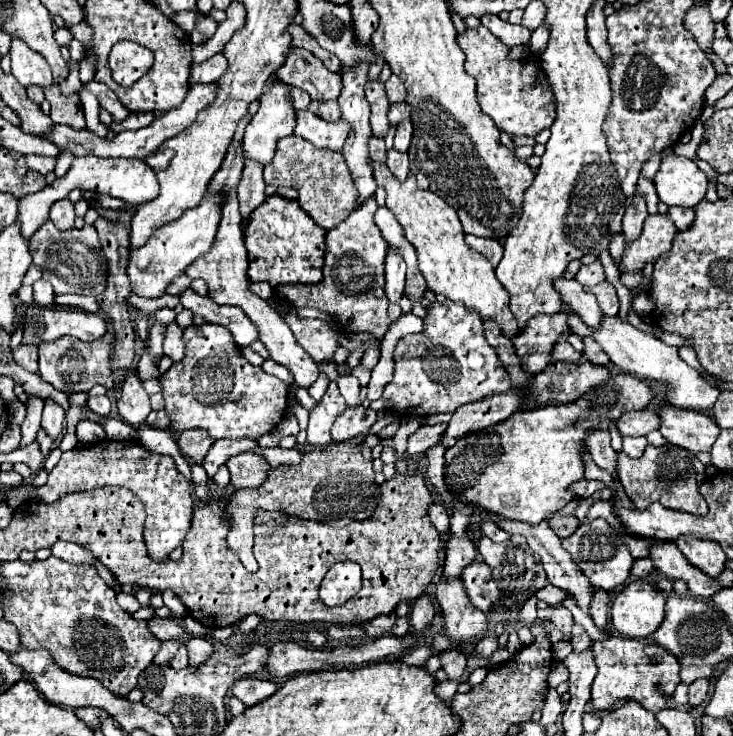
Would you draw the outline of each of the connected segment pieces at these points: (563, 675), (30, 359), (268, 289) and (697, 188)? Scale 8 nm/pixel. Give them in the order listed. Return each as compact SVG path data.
M555 663L555 665L553 665L553 669L551 669L551 673L549 673L549 685L555 689L559 683L567 681L567 677L569 677L569 673L567 673L565 665Z
M19 345L13 349L13 357L15 363L23 365L23 369L37 373L37 345Z
M251 282L249 288L253 293L257 294L264 300L268 300L274 296L274 289L272 289L272 287L267 282Z
M667 153L655 175L655 189L659 199L673 207L695 207L705 199L707 175L687 157Z

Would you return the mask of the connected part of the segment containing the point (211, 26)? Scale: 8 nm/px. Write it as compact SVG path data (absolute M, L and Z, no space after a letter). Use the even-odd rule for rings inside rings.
M199 15L193 31L189 33L191 43L195 43L195 45L207 43L207 39L215 35L215 29L217 29L217 21L213 21L213 19L207 17L207 15Z

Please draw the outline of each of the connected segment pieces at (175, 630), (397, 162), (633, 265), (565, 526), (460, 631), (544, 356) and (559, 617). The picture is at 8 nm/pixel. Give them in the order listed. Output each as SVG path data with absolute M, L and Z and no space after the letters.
M151 617L147 619L147 627L151 629L151 633L155 633L155 637L159 637L161 641L167 639L181 639L181 643L189 641L189 635L185 633L185 629L181 625L177 625L173 619L161 619L161 617Z
M389 149L387 151L387 161L385 165L391 169L391 173L399 179L399 181L405 181L407 179L407 173L409 173L409 157L407 153L399 153L395 149Z
M661 213L649 215L645 219L641 237L627 245L619 271L633 273L633 271L643 269L645 263L655 261L661 253L671 249L671 241L673 241L675 233L677 233L677 227L667 215L661 215Z
M555 515L551 521L549 521L551 529L555 531L555 535L559 539L565 539L565 537L571 537L571 533L575 533L575 529L579 527L579 521L569 515L569 517L561 517L561 515Z
M445 575L437 581L437 601L443 611L447 635L455 641L481 639L491 631L491 623L487 623L485 613L479 613L467 597L467 589L463 589L461 577L447 579Z
M563 311L555 315L533 317L527 329L513 339L515 353L519 361L523 361L523 369L533 375L541 373L549 365L551 349L563 333L569 333L567 315Z
M557 605L557 607L555 607L555 613L553 613L553 617L551 617L551 623L553 623L559 631L563 631L563 633L571 633L573 615L571 615L571 611L569 611L567 607Z

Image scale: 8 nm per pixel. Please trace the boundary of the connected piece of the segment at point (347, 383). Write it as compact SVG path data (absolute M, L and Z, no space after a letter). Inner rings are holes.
M339 376L336 381L341 395L344 397L348 407L356 407L360 405L359 393L361 386L359 380L352 376Z

